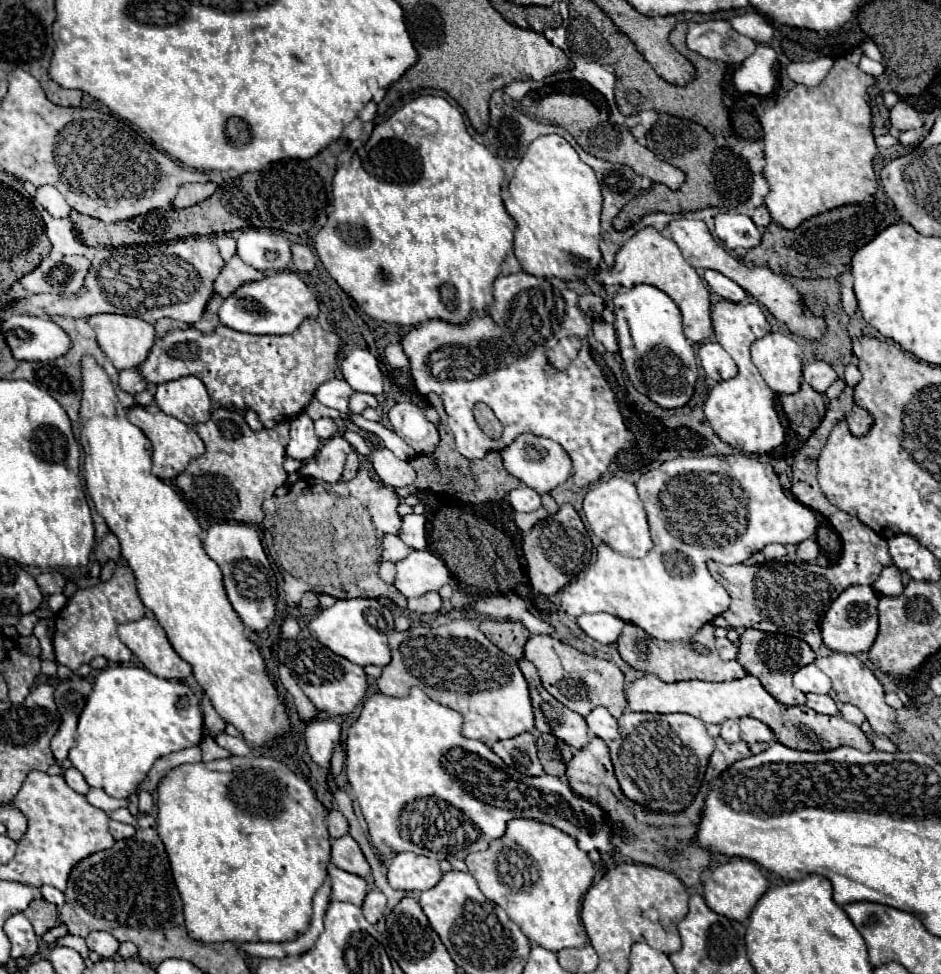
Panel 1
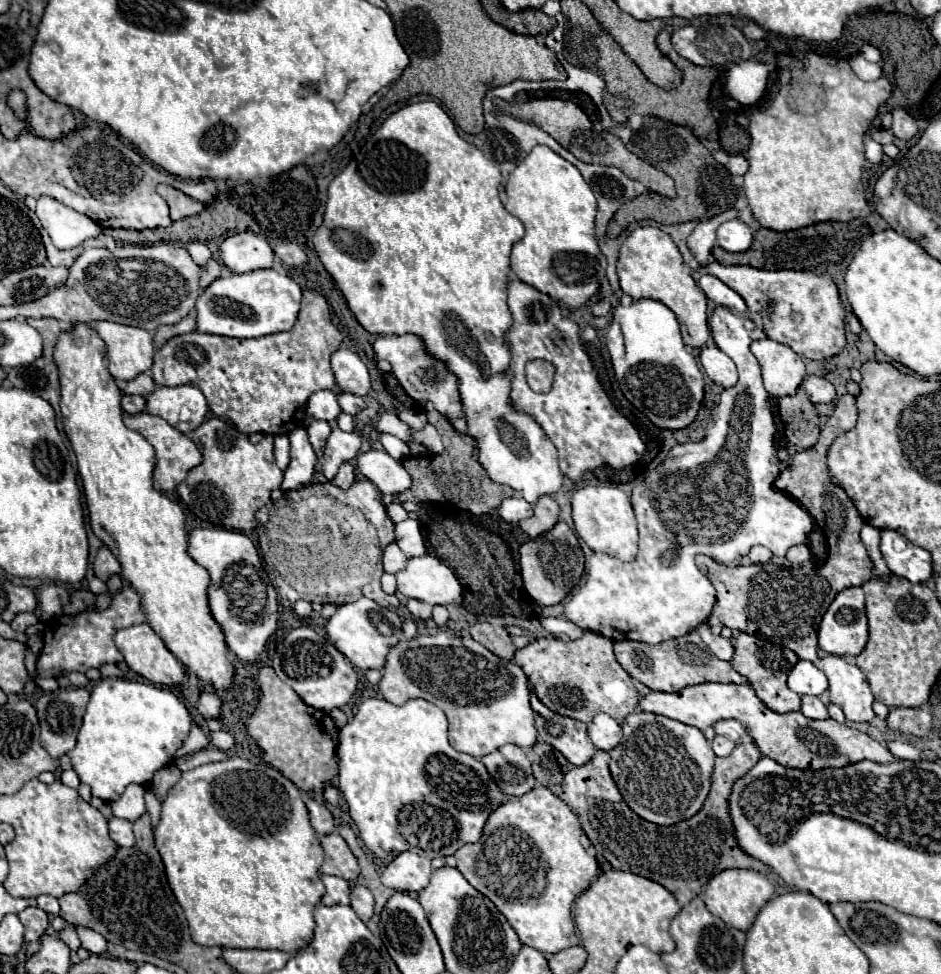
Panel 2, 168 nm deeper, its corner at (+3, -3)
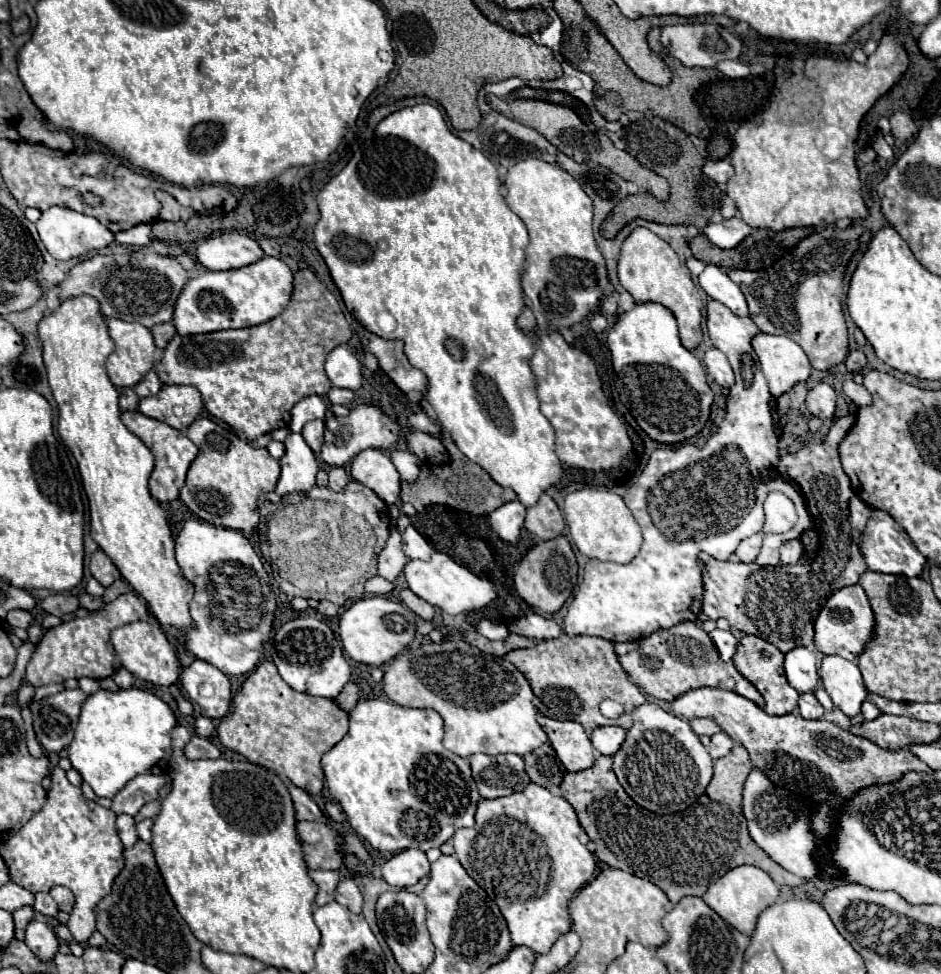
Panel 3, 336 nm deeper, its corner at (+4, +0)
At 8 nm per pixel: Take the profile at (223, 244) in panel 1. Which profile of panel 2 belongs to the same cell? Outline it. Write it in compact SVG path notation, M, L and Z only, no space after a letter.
M188 242L188 244L184 244L184 248L192 254L194 262L200 266L206 266L208 260L212 260L212 256L214 256L212 250L204 242Z

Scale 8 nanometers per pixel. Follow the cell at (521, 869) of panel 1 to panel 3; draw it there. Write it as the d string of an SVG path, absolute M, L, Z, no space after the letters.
M529 783L523 791L509 797L489 801L481 799L475 813L475 825L471 829L459 829L453 835L451 841L455 845L459 863L501 909L501 915L505 917L511 931L513 945L529 947L535 953L547 953L555 939L571 929L567 911L569 899L595 877L597 867L593 853L579 841L581 831L583 829L575 809L563 797L557 797L551 791Z

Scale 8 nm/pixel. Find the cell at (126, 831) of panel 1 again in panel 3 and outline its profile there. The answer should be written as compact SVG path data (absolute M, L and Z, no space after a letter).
M119 815L117 817L117 833L119 833L119 837L127 849L133 847L139 839L139 835L135 831L135 821L131 815Z

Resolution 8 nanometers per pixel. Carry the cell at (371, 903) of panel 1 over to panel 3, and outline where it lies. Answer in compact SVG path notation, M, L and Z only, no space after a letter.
M341 877L337 889L335 889L335 901L343 907L347 907L349 911L355 911L355 913L361 913L361 907L363 907L363 895L357 887L357 883L349 877Z

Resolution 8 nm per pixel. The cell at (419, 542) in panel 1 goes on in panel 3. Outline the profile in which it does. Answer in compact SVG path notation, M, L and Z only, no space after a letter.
M409 525L403 533L403 551L409 559L421 559L427 561L433 555L433 547L415 531L413 525Z

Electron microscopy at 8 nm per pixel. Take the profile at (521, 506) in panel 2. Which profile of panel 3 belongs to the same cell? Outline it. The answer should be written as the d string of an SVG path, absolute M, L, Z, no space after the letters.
M519 501L505 503L503 507L489 513L489 525L495 531L495 535L503 543L517 543L521 537L521 527L525 519L525 507Z

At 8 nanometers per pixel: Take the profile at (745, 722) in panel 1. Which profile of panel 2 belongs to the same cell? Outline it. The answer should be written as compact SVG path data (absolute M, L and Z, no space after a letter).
M720 720L720 722L714 724L714 730L716 730L716 734L722 734L722 736L734 740L734 742L748 740L748 730L738 720Z

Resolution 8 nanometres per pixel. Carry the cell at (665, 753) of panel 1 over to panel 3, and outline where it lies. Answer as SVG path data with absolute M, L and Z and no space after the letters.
M643 703L633 711L633 725L627 731L627 739L623 747L613 755L613 771L627 795L635 799L635 803L649 811L669 815L687 809L691 803L695 803L695 799L699 799L699 795L703 795L713 775L713 759L699 737L691 731L687 721L663 711L657 703Z

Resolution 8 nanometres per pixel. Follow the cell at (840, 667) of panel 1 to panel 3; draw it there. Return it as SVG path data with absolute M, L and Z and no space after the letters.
M827 655L821 661L819 677L825 691L831 695L835 707L839 707L847 717L853 717L861 711L867 689L861 677L859 667L853 661L847 661L837 655Z

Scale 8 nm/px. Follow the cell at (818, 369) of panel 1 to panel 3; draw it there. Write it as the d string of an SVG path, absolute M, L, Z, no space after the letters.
M819 383L807 393L805 405L813 417L825 421L825 419L831 419L835 415L835 409L837 409L835 401L837 401L835 389L827 383Z

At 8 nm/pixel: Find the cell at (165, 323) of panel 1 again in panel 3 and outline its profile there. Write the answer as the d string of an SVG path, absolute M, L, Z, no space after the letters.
M159 323L159 325L155 325L155 327L151 327L151 333L153 333L153 337L155 337L155 345L159 347L159 349L165 349L165 345L173 339L173 335L175 335L175 327L173 327L173 323Z

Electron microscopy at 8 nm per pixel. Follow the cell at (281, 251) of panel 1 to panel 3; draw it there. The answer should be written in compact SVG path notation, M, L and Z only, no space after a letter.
M221 233L197 247L195 259L209 271L229 271L251 265L263 257L263 249L243 233Z

